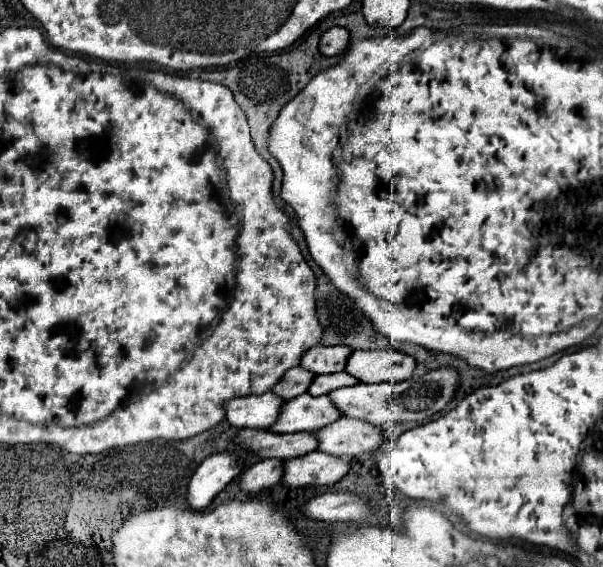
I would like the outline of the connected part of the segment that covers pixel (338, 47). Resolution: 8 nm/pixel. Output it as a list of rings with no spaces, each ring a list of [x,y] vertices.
[[[331,27],[329,31],[323,33],[321,43],[319,43],[319,51],[327,57],[333,55],[341,55],[349,45],[349,31],[343,27]]]

